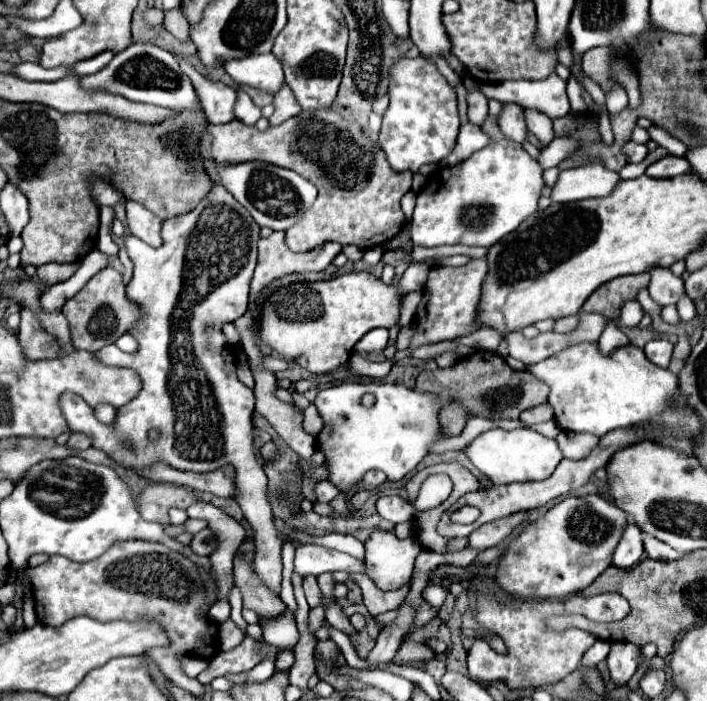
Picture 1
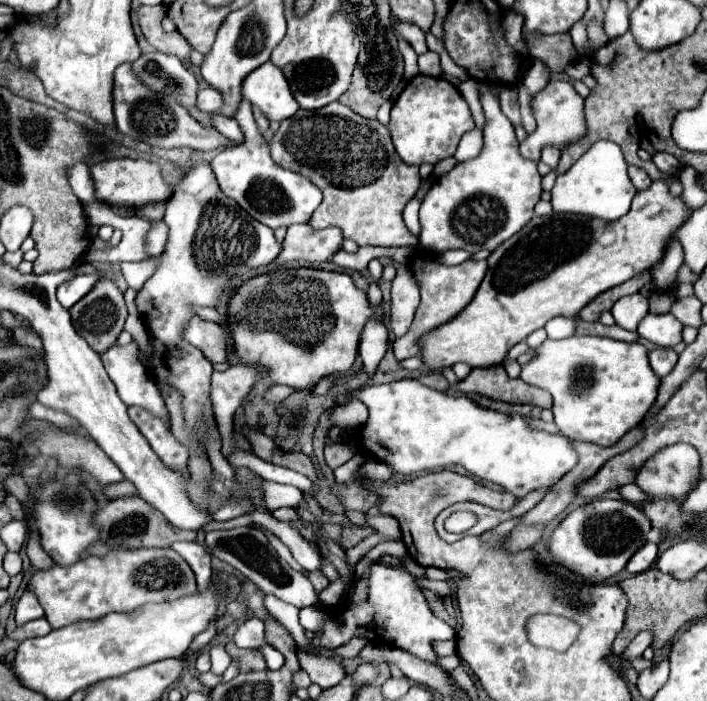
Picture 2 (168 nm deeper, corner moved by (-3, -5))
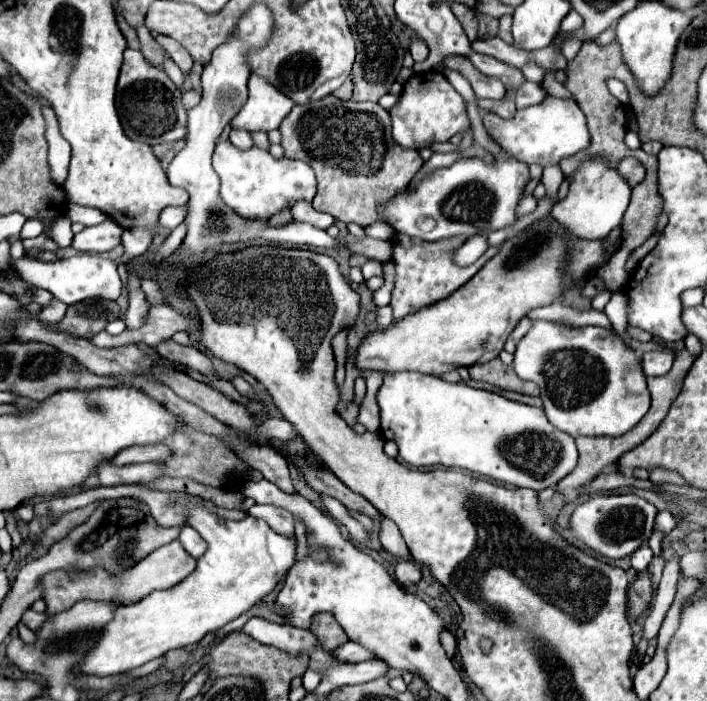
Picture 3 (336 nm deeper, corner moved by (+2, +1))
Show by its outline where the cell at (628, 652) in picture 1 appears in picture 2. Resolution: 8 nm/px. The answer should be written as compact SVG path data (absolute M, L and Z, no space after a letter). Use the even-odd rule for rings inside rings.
M641 632L641 634L637 634L637 636L631 640L631 644L625 648L623 658L625 658L625 660L639 658L639 656L641 656L649 646L651 646L651 642L653 642L651 632Z

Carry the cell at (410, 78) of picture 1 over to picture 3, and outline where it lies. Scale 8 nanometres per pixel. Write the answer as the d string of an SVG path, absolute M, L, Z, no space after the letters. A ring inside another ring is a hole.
M428 72L412 76L392 112L392 136L404 148L424 148L432 142L448 142L454 134L464 132L470 126L466 104L462 96L452 88L442 72Z

